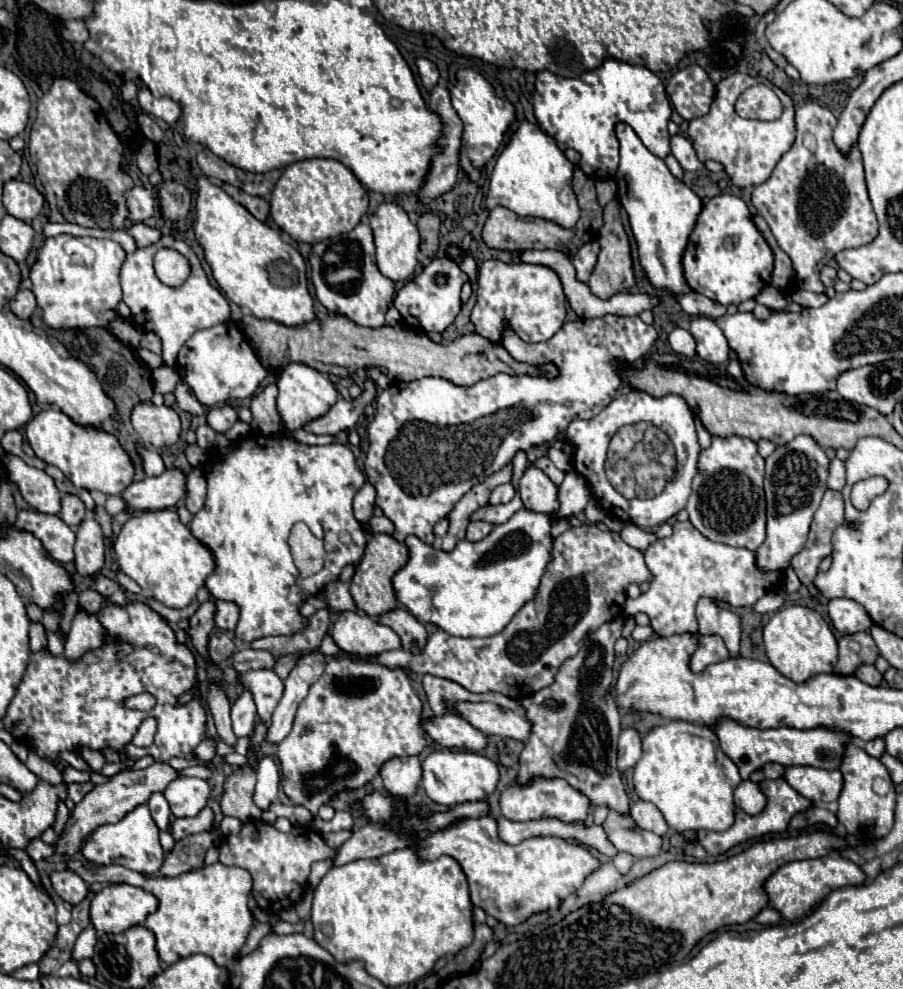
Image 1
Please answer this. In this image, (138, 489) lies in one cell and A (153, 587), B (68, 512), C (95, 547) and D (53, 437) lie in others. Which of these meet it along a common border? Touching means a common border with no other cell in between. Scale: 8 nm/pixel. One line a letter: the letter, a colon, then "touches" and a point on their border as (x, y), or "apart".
A: touches (154, 510)
B: apart
C: apart
D: touches (126, 488)

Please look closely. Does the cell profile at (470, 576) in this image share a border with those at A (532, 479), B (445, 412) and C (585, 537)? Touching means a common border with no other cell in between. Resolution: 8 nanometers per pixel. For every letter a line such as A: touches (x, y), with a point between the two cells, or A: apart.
A: touches (534, 511)
B: touches (418, 538)
C: touches (514, 613)

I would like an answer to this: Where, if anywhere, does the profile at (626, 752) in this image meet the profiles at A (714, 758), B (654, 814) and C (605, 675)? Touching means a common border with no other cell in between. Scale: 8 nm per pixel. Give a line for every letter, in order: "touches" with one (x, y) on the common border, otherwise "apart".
A: touches (641, 754)
B: apart
C: touches (617, 751)

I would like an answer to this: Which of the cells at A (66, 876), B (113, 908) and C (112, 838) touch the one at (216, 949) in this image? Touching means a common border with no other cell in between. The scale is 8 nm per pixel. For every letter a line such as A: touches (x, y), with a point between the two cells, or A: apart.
A: touches (79, 876)
B: touches (142, 888)
C: touches (125, 867)

